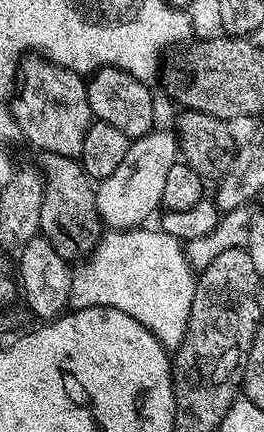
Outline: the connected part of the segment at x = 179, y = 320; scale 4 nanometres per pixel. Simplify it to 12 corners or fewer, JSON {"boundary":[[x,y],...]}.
{"boundary":[[104,231],[70,307],[182,333],[197,276],[180,240]]}

